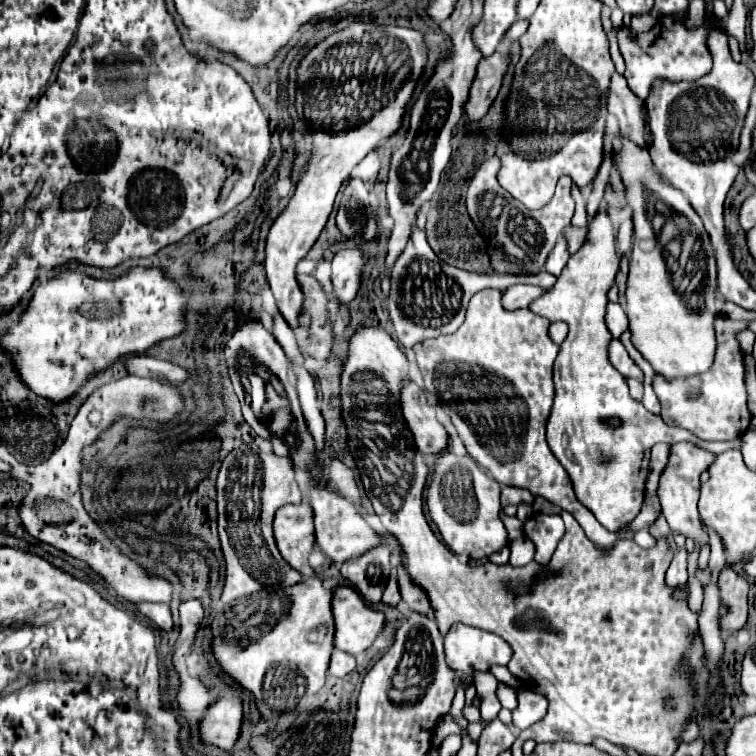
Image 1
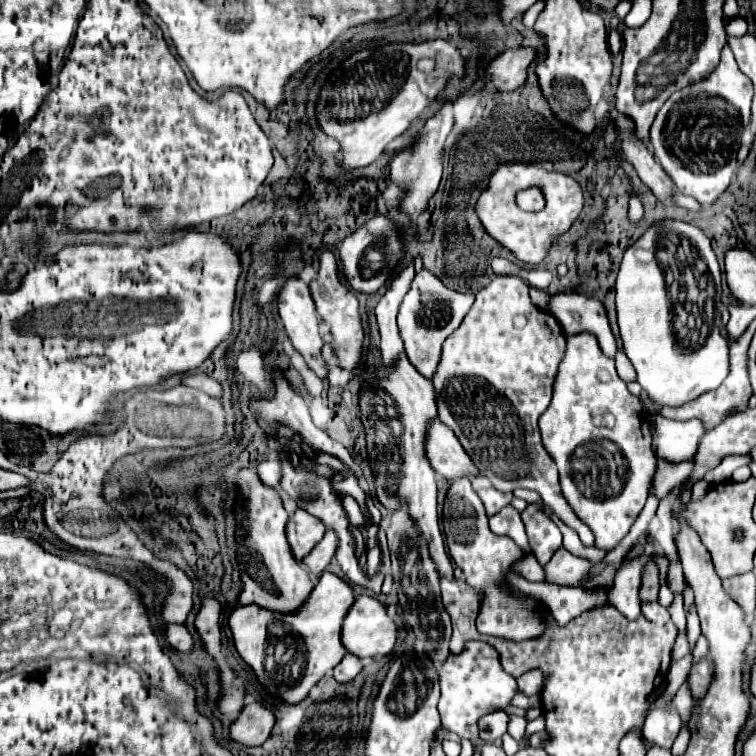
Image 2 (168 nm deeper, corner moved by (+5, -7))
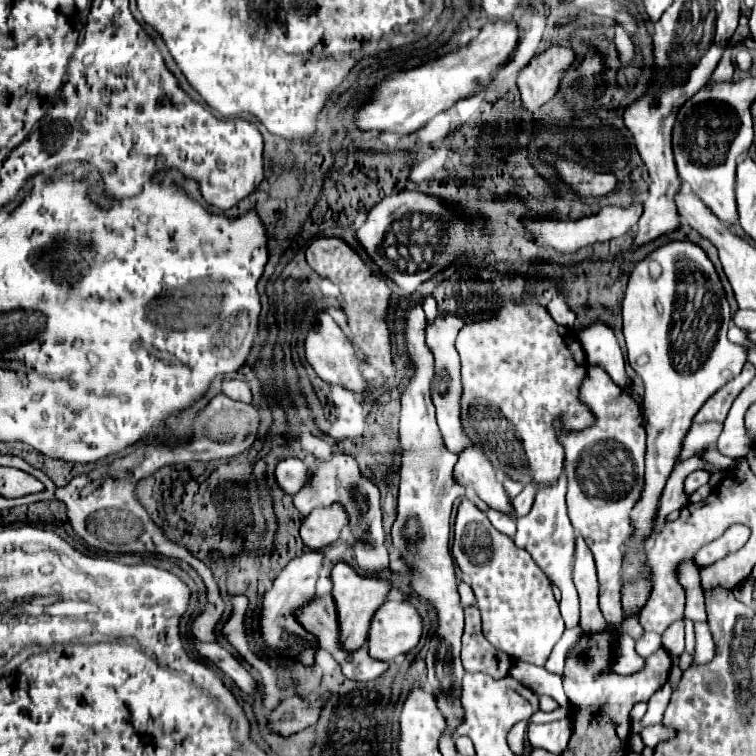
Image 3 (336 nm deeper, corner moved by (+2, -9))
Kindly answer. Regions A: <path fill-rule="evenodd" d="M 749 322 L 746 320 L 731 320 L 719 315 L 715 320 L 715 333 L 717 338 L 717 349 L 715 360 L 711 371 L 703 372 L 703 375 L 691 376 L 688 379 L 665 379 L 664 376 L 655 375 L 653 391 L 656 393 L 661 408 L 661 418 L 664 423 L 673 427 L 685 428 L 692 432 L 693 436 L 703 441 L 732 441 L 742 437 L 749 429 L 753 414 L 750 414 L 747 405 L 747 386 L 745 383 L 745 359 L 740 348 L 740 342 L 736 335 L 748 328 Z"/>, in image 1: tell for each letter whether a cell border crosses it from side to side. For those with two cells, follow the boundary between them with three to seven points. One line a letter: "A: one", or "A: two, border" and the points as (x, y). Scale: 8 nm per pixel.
A: one

